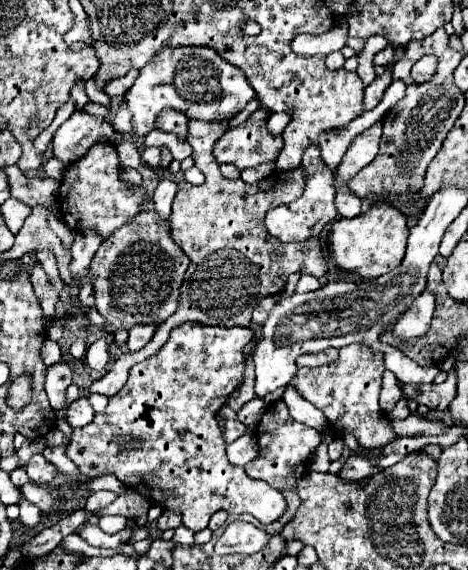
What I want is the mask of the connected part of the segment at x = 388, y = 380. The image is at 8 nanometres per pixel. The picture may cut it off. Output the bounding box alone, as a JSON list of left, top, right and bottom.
[379,371,403,413]

